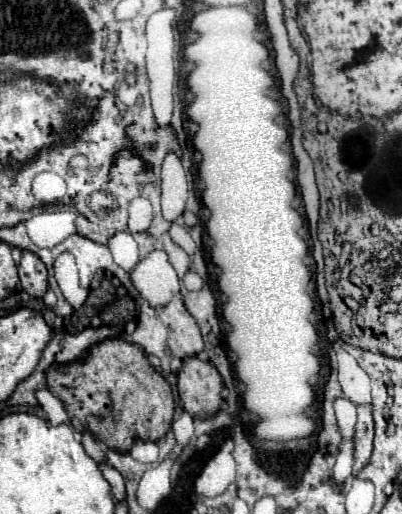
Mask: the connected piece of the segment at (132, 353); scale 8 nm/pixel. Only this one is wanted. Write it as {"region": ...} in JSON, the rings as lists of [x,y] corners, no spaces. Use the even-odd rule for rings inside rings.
{"region":[[[107,339],[107,341],[91,347],[85,363],[53,365],[47,371],[47,389],[65,403],[67,415],[71,417],[71,423],[73,423],[75,431],[83,433],[85,431],[85,425],[87,425],[87,429],[93,433],[95,439],[103,441],[109,449],[113,449],[117,453],[129,453],[131,445],[137,439],[141,439],[141,441],[159,441],[161,437],[165,437],[165,433],[171,427],[173,413],[175,413],[173,393],[171,393],[171,387],[165,381],[165,377],[159,375],[149,365],[145,353],[137,345],[127,343],[123,339]],[[73,389],[77,391],[77,397],[79,397],[79,391],[81,391],[83,397],[87,397],[87,403],[91,407],[107,407],[107,409],[105,411],[103,409],[97,409],[97,411],[69,411],[69,409],[73,409]]]}

